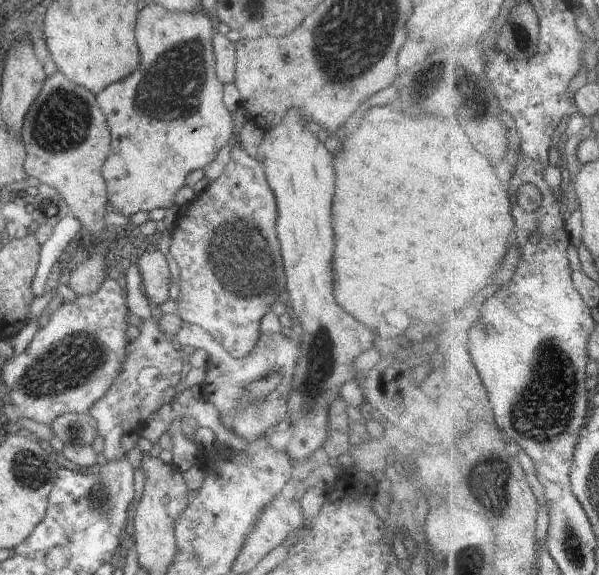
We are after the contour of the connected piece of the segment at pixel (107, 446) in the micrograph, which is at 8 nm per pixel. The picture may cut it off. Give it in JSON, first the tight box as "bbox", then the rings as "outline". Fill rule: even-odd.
{"bbox":[88,265,186,461],"outline":[[[130,265],[125,269],[125,272],[127,281],[126,307],[130,313],[140,314],[144,318],[138,327],[141,331],[140,336],[128,344],[126,359],[114,385],[88,412],[97,421],[97,431],[104,439],[103,454],[108,461],[126,459],[127,453],[122,449],[122,437],[144,424],[165,404],[176,402],[182,388],[180,382],[182,380],[182,368],[186,363],[183,351],[169,336],[161,332],[150,316],[150,301],[143,292],[143,281],[138,266]],[[148,368],[150,368],[150,372],[156,372],[158,378],[156,378],[156,384],[144,387],[138,382],[138,376],[142,370],[148,370]]]}

